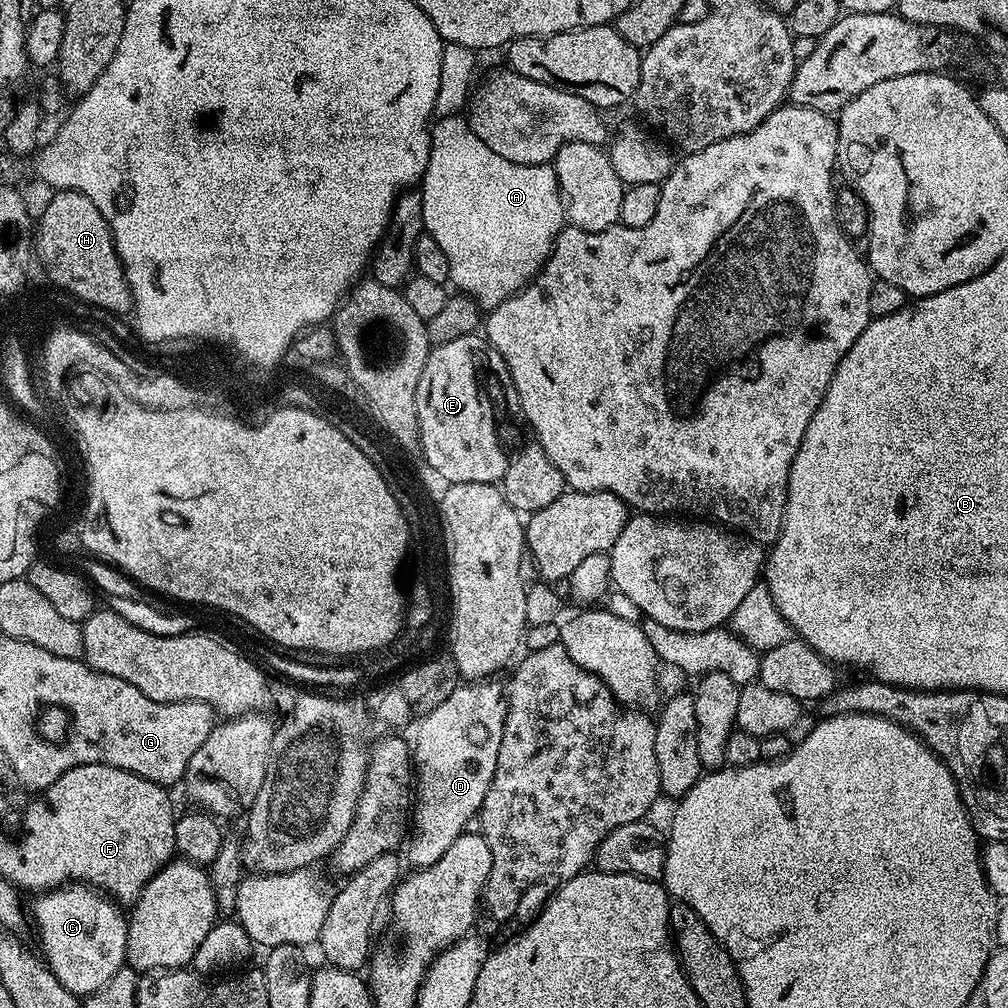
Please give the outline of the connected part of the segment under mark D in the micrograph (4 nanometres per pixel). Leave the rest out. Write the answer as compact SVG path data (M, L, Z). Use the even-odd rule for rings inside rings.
M489 678L473 681L471 684L457 685L446 701L436 706L430 714L417 723L416 736L412 738L414 769L412 825L405 847L406 854L404 853L405 859L408 858L412 864L411 867L419 870L438 862L458 837L464 834L469 821L475 819L479 813L497 766L506 708L506 690L503 683Z

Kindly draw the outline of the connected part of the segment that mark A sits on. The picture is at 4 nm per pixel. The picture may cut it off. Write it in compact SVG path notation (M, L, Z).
M456 115L456 196L436 196L436 200L444 200L444 204L448 204L448 200L456 200L456 216L444 216L444 220L440 220L440 216L436 216L436 220L432 220L432 196L425 196L420 192L422 198L422 218L424 219L424 232L434 238L434 242L438 242L438 246L446 253L446 262L450 262L450 274L448 279L451 285L454 285L463 295L471 297L483 309L491 310L496 308L506 298L514 296L528 283L535 279L540 269L547 263L547 258L552 252L553 242L556 240L560 229L565 225L563 204L560 198L560 188L557 186L556 171L553 165L520 165L514 164L500 155L493 152L487 147L474 132L472 132L468 121L461 115Z

